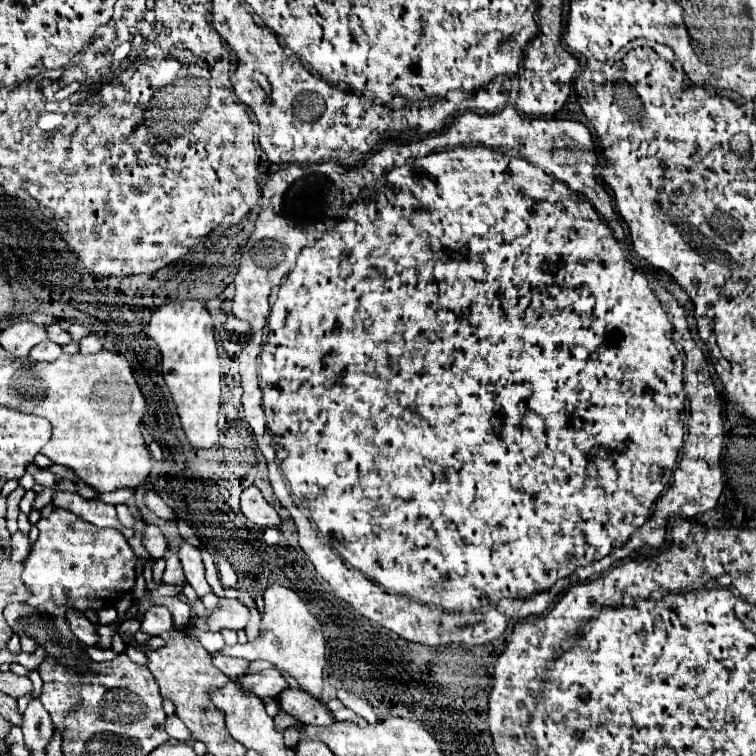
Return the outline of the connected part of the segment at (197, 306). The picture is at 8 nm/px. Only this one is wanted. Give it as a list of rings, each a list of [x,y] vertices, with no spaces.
[[[170,300],[166,304],[160,304],[152,310],[150,318],[150,330],[148,336],[154,338],[158,344],[160,356],[162,356],[162,374],[166,380],[166,386],[172,394],[172,400],[176,404],[182,428],[186,432],[186,438],[194,448],[210,448],[218,442],[218,412],[220,412],[220,358],[216,348],[216,330],[212,322],[212,314],[206,308],[206,302],[202,300]]]

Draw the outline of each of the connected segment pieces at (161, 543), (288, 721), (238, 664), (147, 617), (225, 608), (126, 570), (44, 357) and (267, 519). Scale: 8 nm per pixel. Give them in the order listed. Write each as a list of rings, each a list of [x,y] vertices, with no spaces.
[[[146,524],[146,526],[144,526],[142,546],[146,548],[146,552],[148,552],[154,560],[162,558],[164,550],[166,550],[166,538],[162,536],[162,532],[160,532],[158,526],[154,526],[154,524]]]
[[[280,710],[280,712],[274,716],[274,724],[276,724],[276,730],[282,733],[288,726],[298,726],[298,724],[300,724],[300,726],[302,726],[302,728],[300,728],[300,736],[304,734],[304,724],[298,722],[298,720],[294,720],[294,718],[292,718],[290,714],[286,714],[284,710]]]
[[[220,652],[212,654],[212,658],[214,658],[216,668],[220,668],[230,680],[236,680],[236,678],[244,676],[244,674],[248,672],[248,666],[250,666],[248,660],[242,660],[242,658],[228,658],[228,656],[222,656]]]
[[[152,606],[150,610],[144,612],[142,618],[142,632],[152,634],[152,636],[160,636],[162,632],[168,632],[174,628],[174,620],[172,614],[168,612],[166,606]]]
[[[218,598],[218,606],[210,610],[208,620],[194,616],[194,628],[202,632],[220,632],[224,628],[238,632],[246,628],[248,618],[250,618],[250,612],[244,604],[230,598]]]
[[[62,508],[48,518],[40,518],[36,526],[40,534],[22,572],[24,584],[32,590],[32,600],[28,600],[28,604],[40,606],[50,600],[62,606],[68,604],[70,598],[76,610],[86,612],[110,606],[120,594],[134,588],[136,556],[124,534],[116,528],[98,528]]]
[[[44,340],[40,342],[36,348],[30,350],[30,358],[32,360],[40,360],[40,362],[52,362],[62,354],[62,346],[52,342],[52,340]]]
[[[248,486],[242,492],[242,514],[256,526],[262,528],[278,528],[280,526],[280,516],[274,510],[274,506],[270,506],[262,492],[256,486]]]

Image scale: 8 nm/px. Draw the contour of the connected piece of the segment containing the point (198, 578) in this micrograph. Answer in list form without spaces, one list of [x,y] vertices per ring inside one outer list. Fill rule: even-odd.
[[[180,540],[180,560],[182,560],[182,566],[184,566],[184,574],[186,574],[186,580],[192,584],[192,588],[196,590],[198,596],[204,596],[210,592],[210,586],[204,578],[204,564],[202,564],[202,558],[200,558],[200,550],[194,548],[188,540]]]

